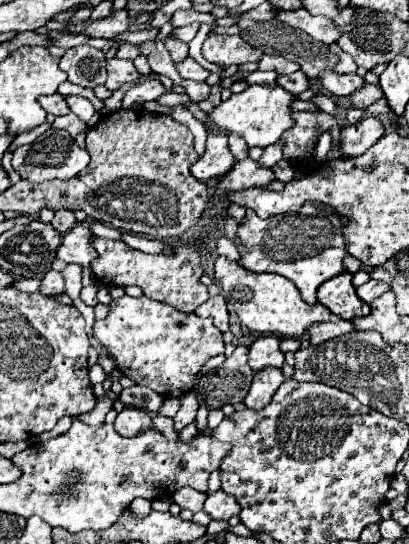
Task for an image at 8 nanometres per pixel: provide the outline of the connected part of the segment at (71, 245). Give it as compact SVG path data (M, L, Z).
M88 221L74 225L74 229L70 229L64 235L62 245L58 247L58 259L66 261L66 263L76 263L80 267L90 265L98 255L94 249L94 233L92 233L92 225Z

